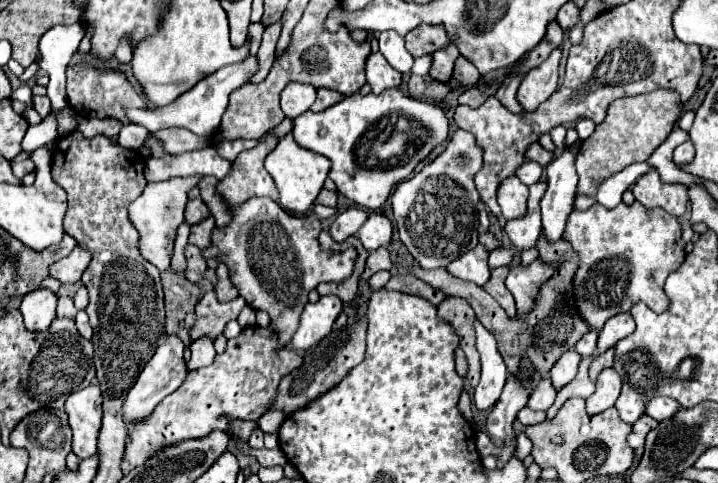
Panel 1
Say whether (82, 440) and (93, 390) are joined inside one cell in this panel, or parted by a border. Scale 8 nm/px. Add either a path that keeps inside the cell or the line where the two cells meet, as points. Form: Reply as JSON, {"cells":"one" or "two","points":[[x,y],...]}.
{"cells":"one","points":[[88,416]]}

